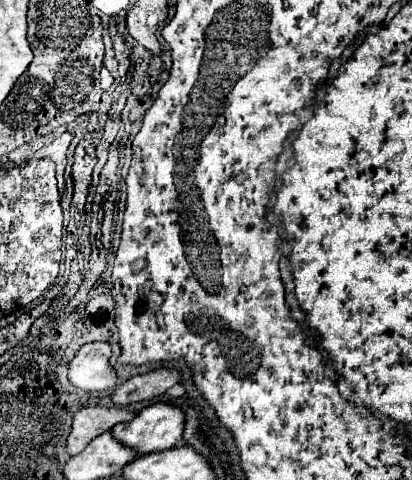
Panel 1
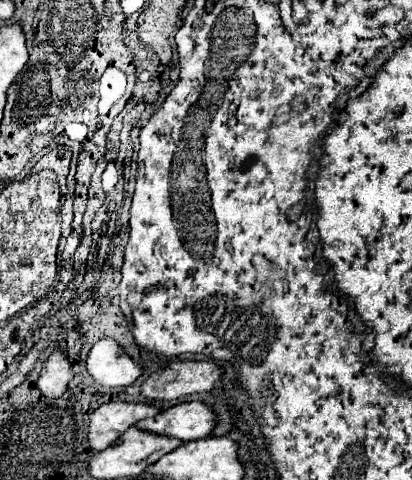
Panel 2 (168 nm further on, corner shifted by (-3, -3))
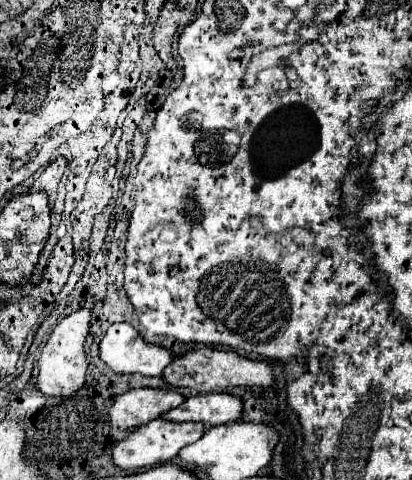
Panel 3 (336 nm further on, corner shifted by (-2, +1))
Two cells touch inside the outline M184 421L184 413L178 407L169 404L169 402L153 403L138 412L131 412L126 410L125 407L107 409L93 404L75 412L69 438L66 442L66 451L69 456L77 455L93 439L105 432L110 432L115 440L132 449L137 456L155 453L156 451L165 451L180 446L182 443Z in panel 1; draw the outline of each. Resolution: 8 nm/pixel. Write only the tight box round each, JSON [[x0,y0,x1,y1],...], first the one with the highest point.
[[110,402,184,456],[66,404,136,456]]

